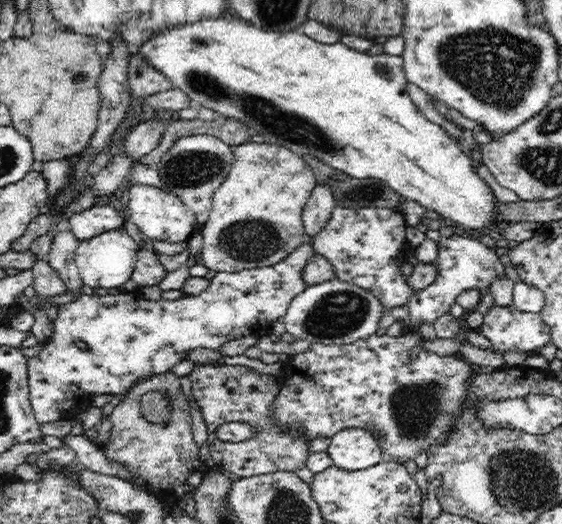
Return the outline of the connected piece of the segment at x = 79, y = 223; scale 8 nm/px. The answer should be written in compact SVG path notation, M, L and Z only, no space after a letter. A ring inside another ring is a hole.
M96 204L81 213L74 213L69 218L72 233L76 239L85 241L111 229L123 228L123 213L110 204Z

